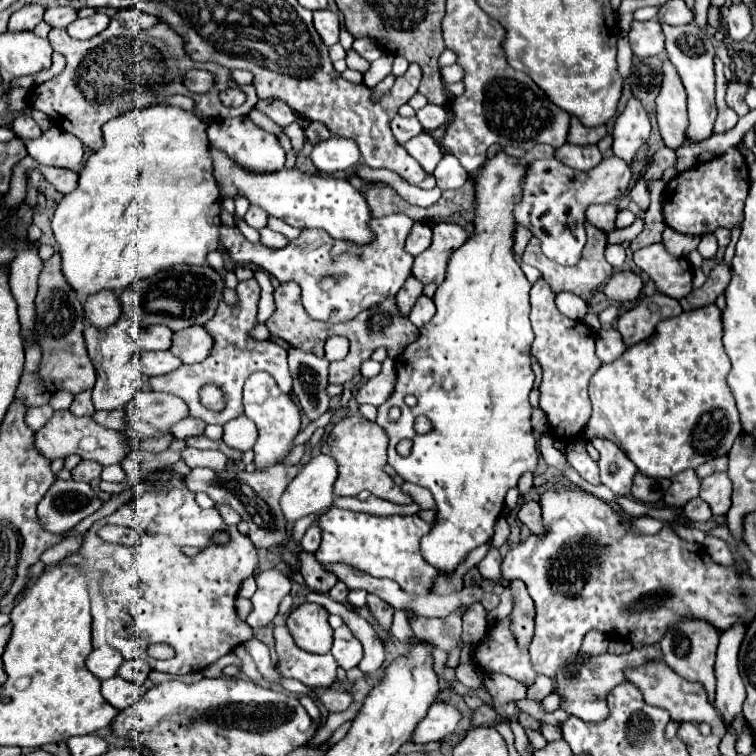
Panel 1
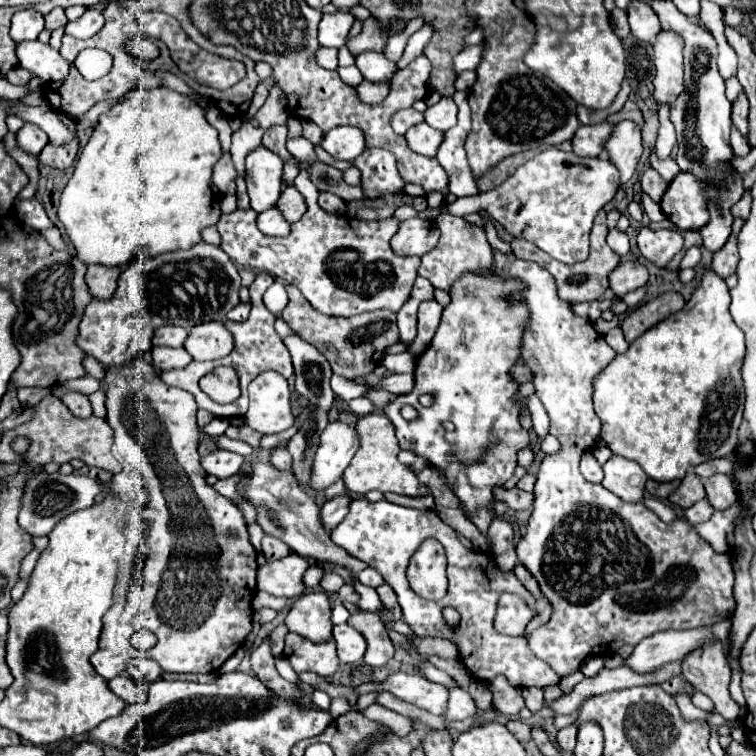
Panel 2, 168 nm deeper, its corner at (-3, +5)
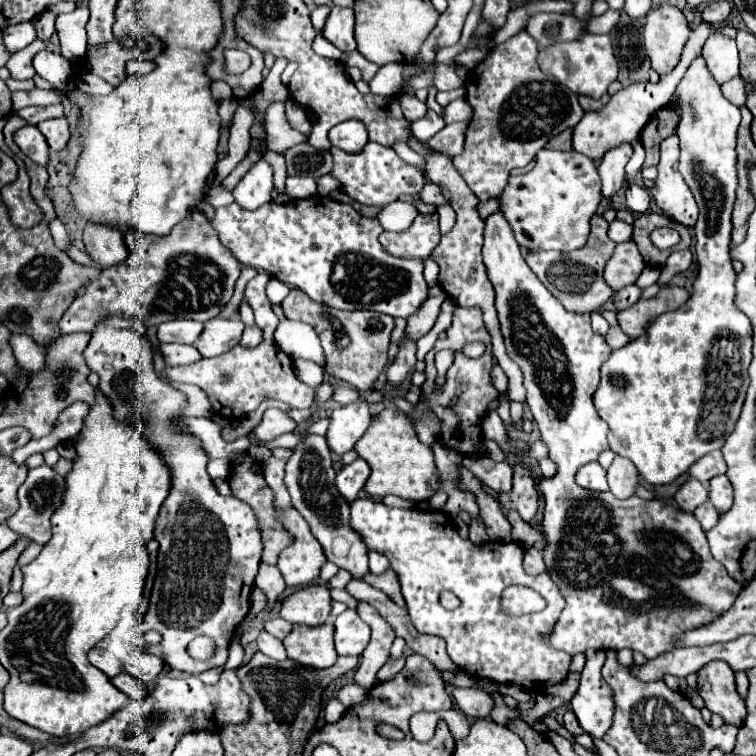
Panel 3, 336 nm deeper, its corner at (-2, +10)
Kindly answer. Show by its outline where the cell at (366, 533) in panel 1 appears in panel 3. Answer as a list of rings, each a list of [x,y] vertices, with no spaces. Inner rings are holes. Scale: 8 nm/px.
[[[358,498],[350,504],[350,526],[356,532],[362,532],[366,536],[366,544],[370,544],[370,550],[378,550],[390,560],[390,568],[396,570],[402,594],[406,600],[406,610],[410,614],[410,620],[418,632],[424,634],[434,634],[446,640],[448,644],[448,656],[458,664],[466,674],[476,676],[476,678],[486,678],[496,684],[518,684],[524,686],[526,690],[536,690],[540,686],[550,688],[552,684],[560,684],[570,670],[572,656],[568,652],[560,652],[546,644],[542,638],[554,630],[554,624],[558,622],[560,612],[566,606],[564,596],[560,594],[560,588],[552,582],[548,572],[542,572],[538,576],[530,576],[522,568],[522,558],[524,558],[524,548],[516,542],[484,542],[484,544],[474,544],[470,540],[460,538],[456,524],[450,516],[446,516],[442,510],[428,510],[428,508],[390,508],[382,504],[376,498]],[[520,584],[536,590],[544,600],[546,608],[542,612],[526,614],[526,616],[508,616],[502,612],[500,598],[502,590]],[[442,590],[454,592],[462,604],[460,608],[448,612],[440,606],[438,594]]]

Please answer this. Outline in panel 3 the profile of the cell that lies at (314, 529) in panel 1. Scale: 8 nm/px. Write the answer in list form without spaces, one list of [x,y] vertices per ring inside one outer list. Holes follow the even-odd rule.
[[[356,458],[352,464],[344,466],[336,476],[336,486],[346,496],[346,500],[354,500],[360,496],[360,490],[366,484],[366,478],[370,476],[370,468],[362,458]]]

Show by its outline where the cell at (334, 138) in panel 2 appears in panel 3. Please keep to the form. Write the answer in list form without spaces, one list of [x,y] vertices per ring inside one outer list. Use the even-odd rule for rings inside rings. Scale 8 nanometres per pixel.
[[[348,120],[348,122],[336,124],[330,130],[330,142],[332,142],[332,146],[342,148],[350,154],[358,154],[364,148],[364,144],[368,142],[368,132],[362,122]]]

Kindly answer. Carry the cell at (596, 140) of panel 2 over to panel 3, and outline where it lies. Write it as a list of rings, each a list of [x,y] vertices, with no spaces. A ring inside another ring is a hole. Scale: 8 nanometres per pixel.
[[[700,24],[696,26],[692,32],[690,32],[690,38],[682,50],[682,56],[680,56],[680,62],[676,64],[674,70],[670,70],[668,74],[662,74],[660,80],[654,84],[654,82],[636,82],[636,84],[630,84],[622,90],[618,90],[610,102],[596,110],[596,112],[586,112],[584,118],[578,122],[578,126],[574,128],[574,136],[572,136],[572,146],[576,152],[580,154],[586,154],[588,158],[592,160],[602,160],[602,156],[620,146],[620,144],[626,144],[626,142],[634,142],[640,134],[640,130],[644,128],[646,120],[650,118],[650,114],[654,114],[658,108],[662,108],[662,104],[668,104],[668,100],[672,100],[674,96],[674,90],[678,86],[678,82],[682,80],[682,76],[686,74],[688,66],[700,56],[698,52],[702,52],[702,46],[704,42],[712,36],[712,34],[720,34],[720,36],[726,36],[726,38],[736,38],[738,30],[732,26],[732,24],[726,24],[722,28],[714,28],[710,24]]]

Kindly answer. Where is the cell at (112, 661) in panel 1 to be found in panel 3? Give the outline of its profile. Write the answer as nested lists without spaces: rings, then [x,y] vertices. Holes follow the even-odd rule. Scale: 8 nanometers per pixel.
[[[104,648],[90,650],[90,664],[96,666],[98,670],[102,670],[108,678],[114,678],[116,674],[122,672],[122,664],[118,662],[118,658]]]

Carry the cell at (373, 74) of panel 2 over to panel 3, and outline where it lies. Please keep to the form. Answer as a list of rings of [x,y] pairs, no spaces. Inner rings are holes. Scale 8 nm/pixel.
[[[386,64],[370,82],[370,92],[376,96],[394,96],[402,90],[402,64]]]

